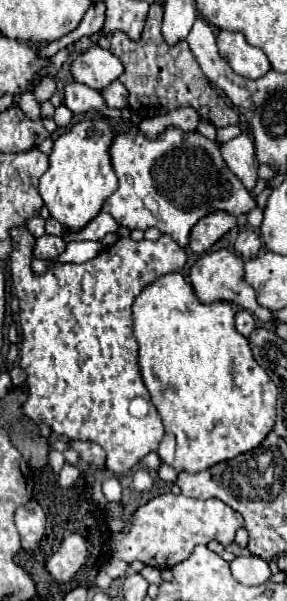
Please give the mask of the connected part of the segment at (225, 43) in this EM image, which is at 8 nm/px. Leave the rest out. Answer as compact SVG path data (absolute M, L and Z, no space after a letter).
M220 29L216 37L220 57L242 77L258 79L270 69L270 61L262 49L248 45L240 31L224 31Z

